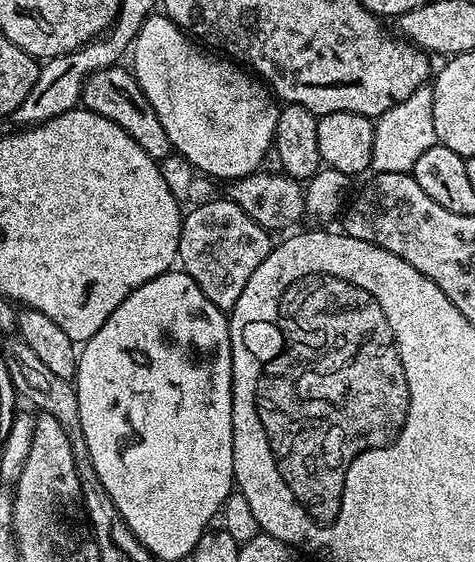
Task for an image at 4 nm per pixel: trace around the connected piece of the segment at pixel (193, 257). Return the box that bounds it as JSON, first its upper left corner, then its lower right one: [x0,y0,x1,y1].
[177,198,275,314]

